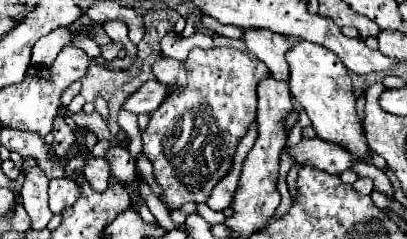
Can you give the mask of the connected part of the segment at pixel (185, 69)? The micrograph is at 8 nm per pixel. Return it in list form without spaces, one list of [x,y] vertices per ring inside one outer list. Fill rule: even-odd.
[[[194,48],[188,54],[186,62],[178,62],[172,58],[160,58],[152,66],[156,80],[168,86],[178,86],[180,92],[172,94],[152,116],[142,132],[142,152],[154,164],[154,178],[164,188],[164,200],[170,208],[180,208],[186,202],[206,202],[210,190],[218,184],[218,180],[232,166],[232,156],[236,152],[238,142],[246,134],[248,126],[256,120],[256,86],[262,78],[268,76],[268,68],[254,56],[248,56],[236,48]],[[202,154],[204,162],[210,170],[210,176],[204,178],[202,172]]]

